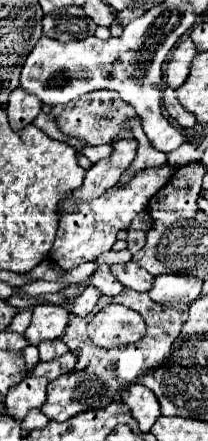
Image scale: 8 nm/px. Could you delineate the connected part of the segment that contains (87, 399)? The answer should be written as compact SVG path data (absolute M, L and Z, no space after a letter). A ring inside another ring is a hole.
M126 289L124 295L120 295L116 299L102 295L90 315L70 319L62 341L68 345L68 349L72 353L76 353L78 363L70 373L48 383L48 399L42 407L42 413L52 421L68 421L70 417L74 417L78 413L104 409L110 403L120 401L120 393L130 383L140 381L144 375L148 375L148 373L160 369L160 365L164 365L186 317L188 317L188 305L156 305L148 297L147 292L141 293ZM108 303L122 303L124 307L130 307L144 317L144 321L146 321L144 341L140 341L138 345L126 345L120 349L100 349L90 341L90 337L86 333L86 325L92 319L93 314L102 310Z

